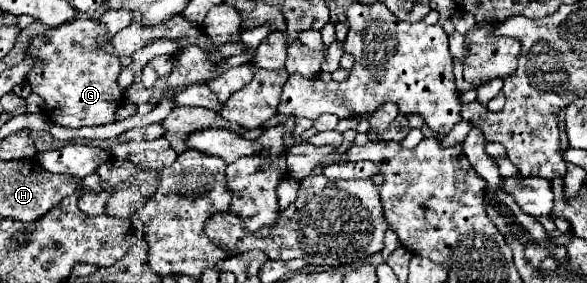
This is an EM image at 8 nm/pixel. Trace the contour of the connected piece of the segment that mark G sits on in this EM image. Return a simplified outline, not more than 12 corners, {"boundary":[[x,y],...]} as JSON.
{"boundary":[[99,19],[33,39],[27,81],[57,125],[115,119],[121,61]]}

